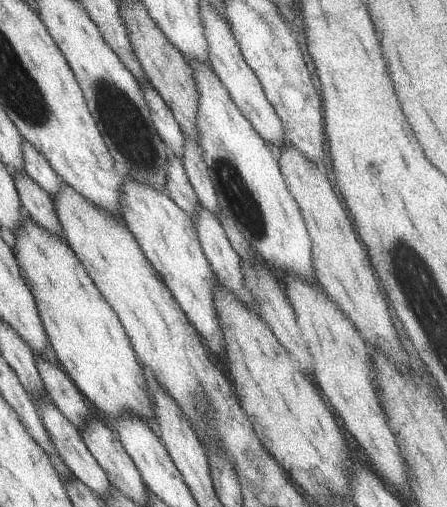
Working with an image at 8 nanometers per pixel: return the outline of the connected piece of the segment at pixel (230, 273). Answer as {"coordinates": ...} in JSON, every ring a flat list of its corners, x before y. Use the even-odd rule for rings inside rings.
{"coordinates":[[199,205,194,224,199,245,217,283,231,290,246,306,257,312,256,301,242,278,240,257,227,239,218,217,210,209]]}

